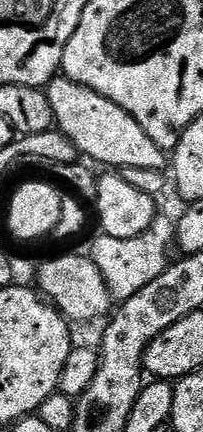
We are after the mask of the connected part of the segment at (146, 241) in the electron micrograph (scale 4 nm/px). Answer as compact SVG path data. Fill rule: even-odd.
M162 214L155 215L152 226L148 226L144 234L136 234L136 238L112 238L101 234L95 236L90 244L90 259L100 270L111 297L118 302L127 300L158 278L170 263L169 252L173 253L176 248L175 221Z

